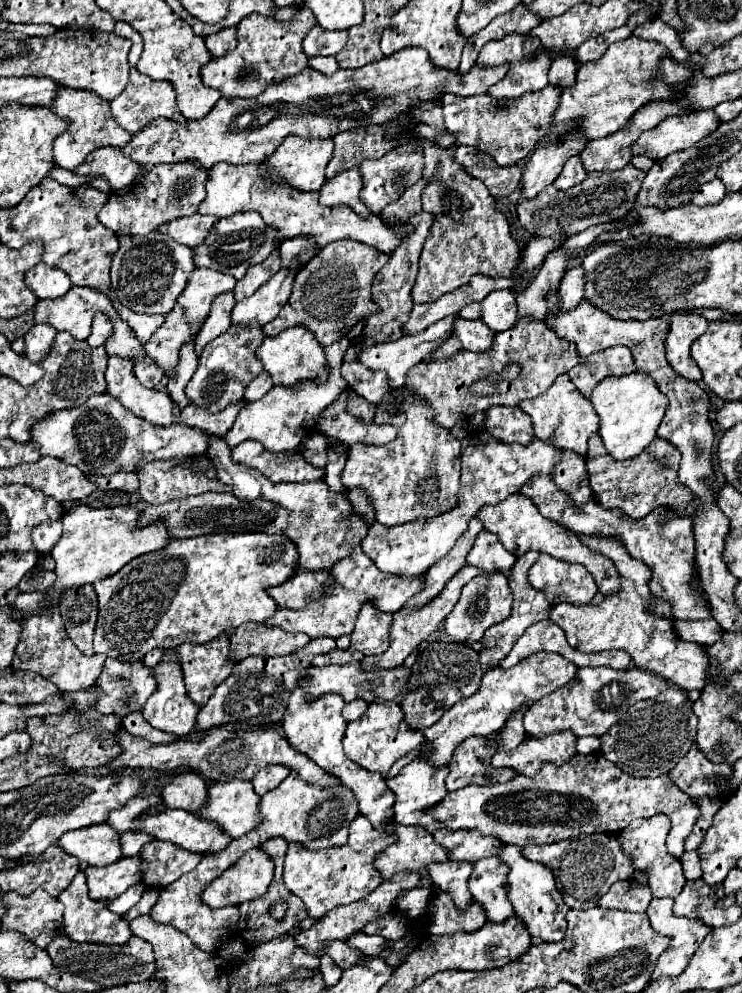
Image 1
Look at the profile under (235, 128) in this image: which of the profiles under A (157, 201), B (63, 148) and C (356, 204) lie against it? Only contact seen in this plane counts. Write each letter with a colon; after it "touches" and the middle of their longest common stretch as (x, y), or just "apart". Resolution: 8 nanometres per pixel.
A: touches (180, 161)
B: touches (127, 142)
C: apart

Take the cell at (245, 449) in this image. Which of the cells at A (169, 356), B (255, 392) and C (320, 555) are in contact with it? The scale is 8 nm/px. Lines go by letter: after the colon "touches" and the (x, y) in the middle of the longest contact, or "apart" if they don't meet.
A: apart
B: apart
C: touches (265, 475)

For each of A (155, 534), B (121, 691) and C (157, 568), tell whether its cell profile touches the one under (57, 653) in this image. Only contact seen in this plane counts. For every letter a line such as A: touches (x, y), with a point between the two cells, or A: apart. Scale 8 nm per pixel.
A: touches (41, 616)
B: touches (101, 670)
C: touches (101, 654)

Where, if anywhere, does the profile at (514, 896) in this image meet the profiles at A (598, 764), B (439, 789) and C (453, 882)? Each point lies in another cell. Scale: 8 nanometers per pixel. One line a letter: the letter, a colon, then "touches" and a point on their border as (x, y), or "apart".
A: touches (511, 844)
B: apart
C: apart

